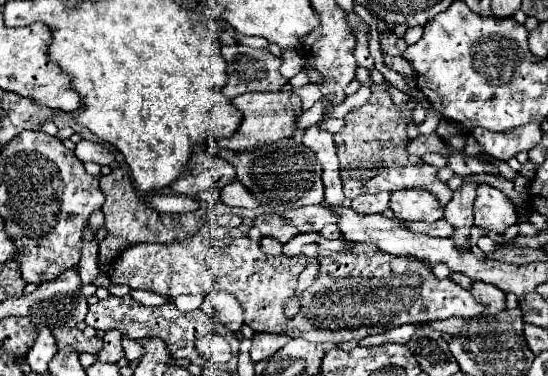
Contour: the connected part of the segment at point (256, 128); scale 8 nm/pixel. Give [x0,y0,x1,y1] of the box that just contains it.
[222,90,302,152]

